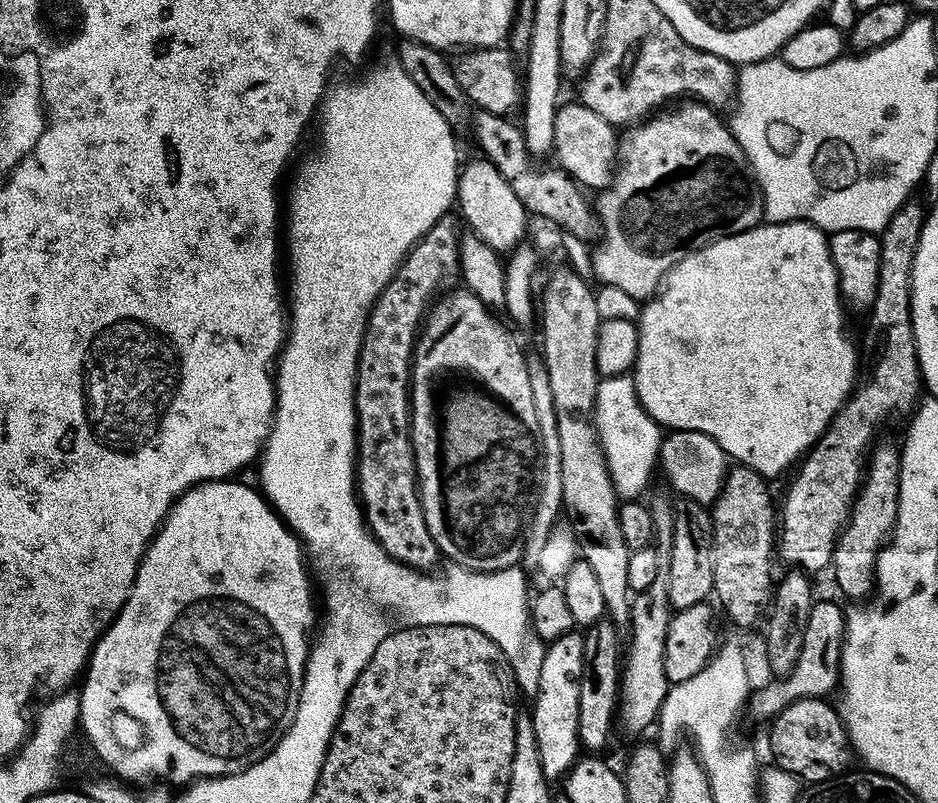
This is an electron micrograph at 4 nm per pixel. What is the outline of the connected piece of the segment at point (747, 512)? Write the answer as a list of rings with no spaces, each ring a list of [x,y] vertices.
[[[735,465],[729,469],[723,489],[710,510],[714,522],[715,586],[713,591],[731,620],[742,630],[754,627],[759,622],[760,616],[765,615],[773,599],[772,556],[774,560],[778,516],[776,502],[773,502],[767,484],[769,484],[767,479],[757,474],[753,468]]]

